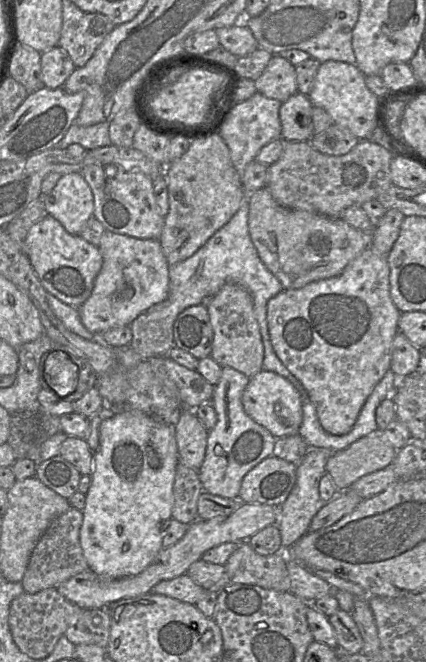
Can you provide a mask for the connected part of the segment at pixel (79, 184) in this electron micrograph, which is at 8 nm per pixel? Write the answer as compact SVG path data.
M80 172L63 174L49 194L42 195L48 215L58 220L71 235L79 235L85 222L93 216L94 197L89 184Z

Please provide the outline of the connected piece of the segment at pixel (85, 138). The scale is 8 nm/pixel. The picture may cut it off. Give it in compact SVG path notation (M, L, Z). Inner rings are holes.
M107 121L94 125L81 126L73 123L64 137L52 148L66 149L71 144L80 144L86 150L111 145Z

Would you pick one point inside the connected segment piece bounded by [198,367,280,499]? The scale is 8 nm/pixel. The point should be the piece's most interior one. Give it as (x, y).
(236, 444)

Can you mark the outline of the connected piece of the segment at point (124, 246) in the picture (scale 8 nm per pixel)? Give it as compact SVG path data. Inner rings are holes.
M105 230L98 249L102 267L91 295L78 307L81 322L93 334L129 326L144 311L165 300L169 292L169 264L159 239L139 239Z

